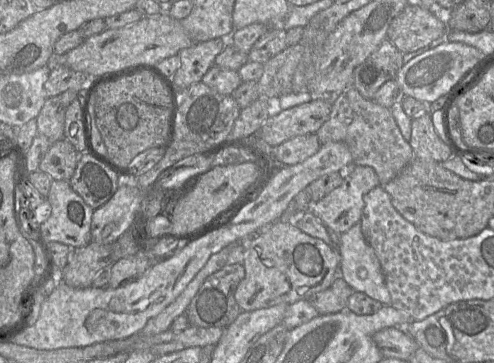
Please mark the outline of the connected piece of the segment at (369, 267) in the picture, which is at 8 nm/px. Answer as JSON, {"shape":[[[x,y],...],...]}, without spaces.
{"shape":[[[356,223],[340,235],[338,275],[352,288],[383,306],[391,305],[380,262]]]}

